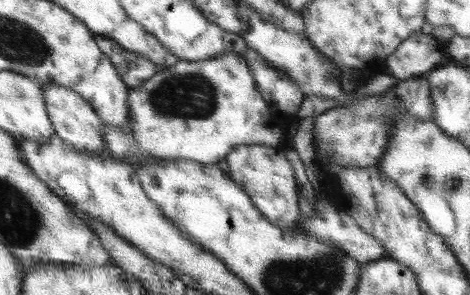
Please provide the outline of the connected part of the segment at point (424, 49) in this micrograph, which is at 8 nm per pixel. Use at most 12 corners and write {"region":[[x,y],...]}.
{"region":[[420,29],[383,65],[394,77],[422,77],[436,69],[446,49]]}

